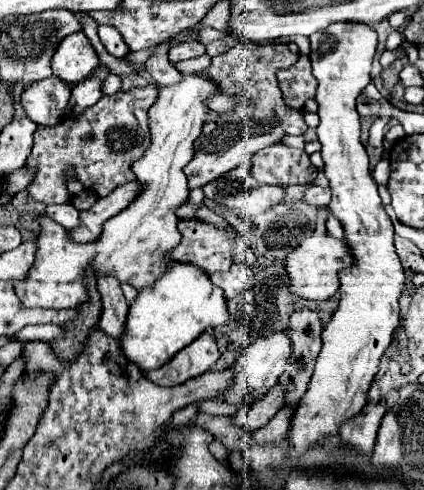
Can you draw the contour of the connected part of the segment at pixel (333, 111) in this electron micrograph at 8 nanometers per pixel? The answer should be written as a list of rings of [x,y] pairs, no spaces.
[[[332,23],[326,31],[312,35],[310,43],[310,61],[318,79],[320,125],[316,133],[322,143],[324,175],[332,189],[328,207],[344,227],[344,239],[354,251],[354,267],[340,275],[340,305],[322,331],[322,351],[314,363],[314,375],[292,415],[288,431],[290,459],[302,457],[322,437],[338,433],[344,421],[362,411],[368,387],[378,371],[378,361],[390,347],[392,333],[398,327],[398,299],[404,291],[404,269],[392,241],[394,227],[368,169],[368,155],[360,141],[360,115],[356,111],[356,97],[370,83],[376,31],[368,25]]]

